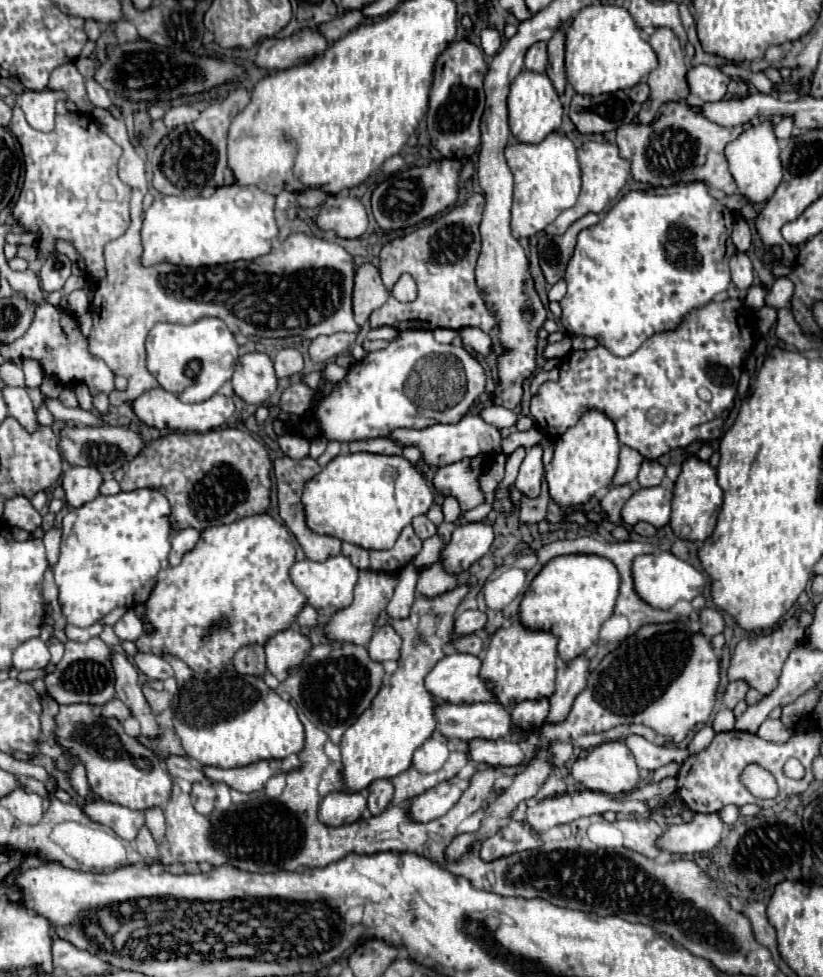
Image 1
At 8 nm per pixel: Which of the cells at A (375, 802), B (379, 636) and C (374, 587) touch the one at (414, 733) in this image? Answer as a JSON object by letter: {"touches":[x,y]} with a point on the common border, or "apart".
{"A":{"touches":[376,779]},"B":{"touches":[385,625]},"C":{"touches":[376,619]}}

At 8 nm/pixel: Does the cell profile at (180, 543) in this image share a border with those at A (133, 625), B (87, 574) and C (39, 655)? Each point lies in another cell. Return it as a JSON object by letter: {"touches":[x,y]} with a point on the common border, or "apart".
{"A":"apart","B":{"touches":[170,549]},"C":"apart"}

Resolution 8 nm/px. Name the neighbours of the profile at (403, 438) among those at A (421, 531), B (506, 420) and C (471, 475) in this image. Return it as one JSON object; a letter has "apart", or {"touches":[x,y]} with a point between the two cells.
{"A":"apart","B":{"touches":[488,421]},"C":{"touches":[465,458]}}

